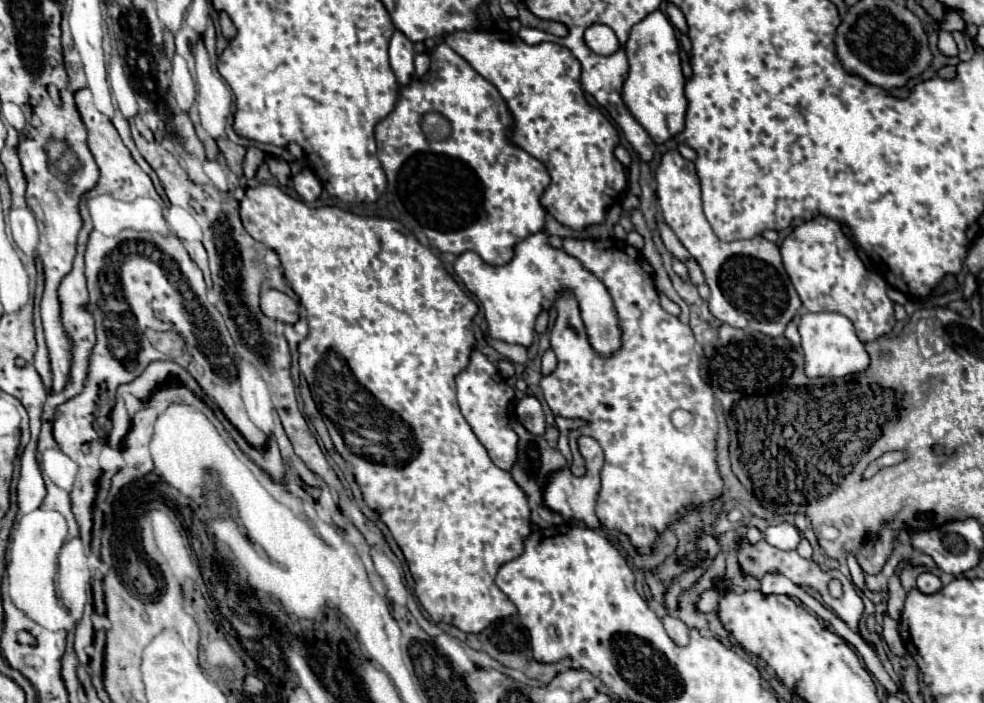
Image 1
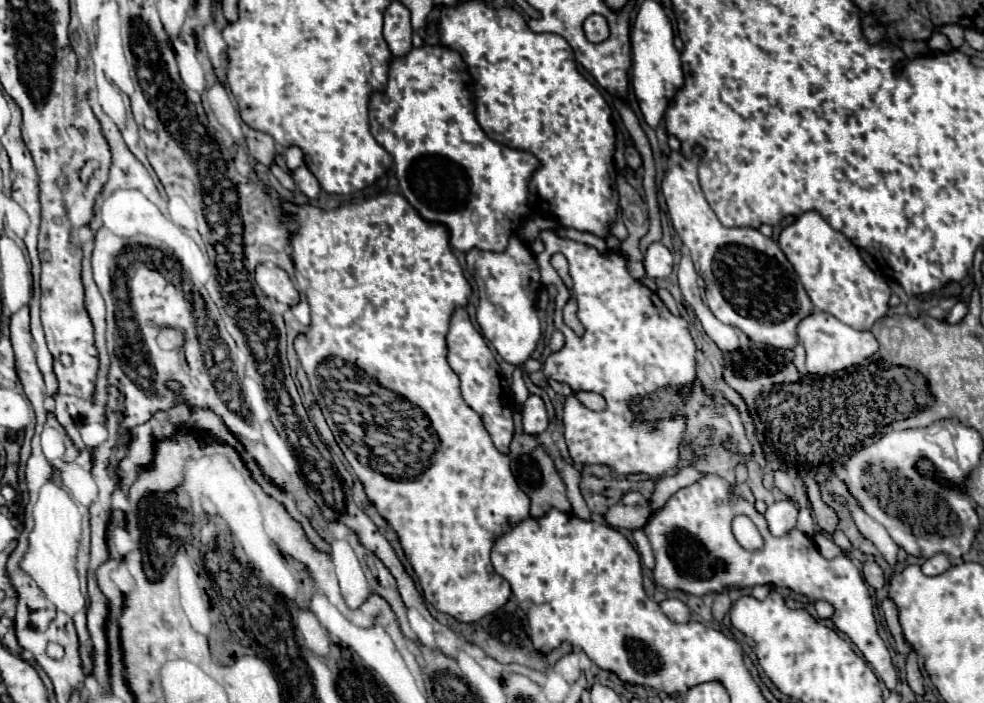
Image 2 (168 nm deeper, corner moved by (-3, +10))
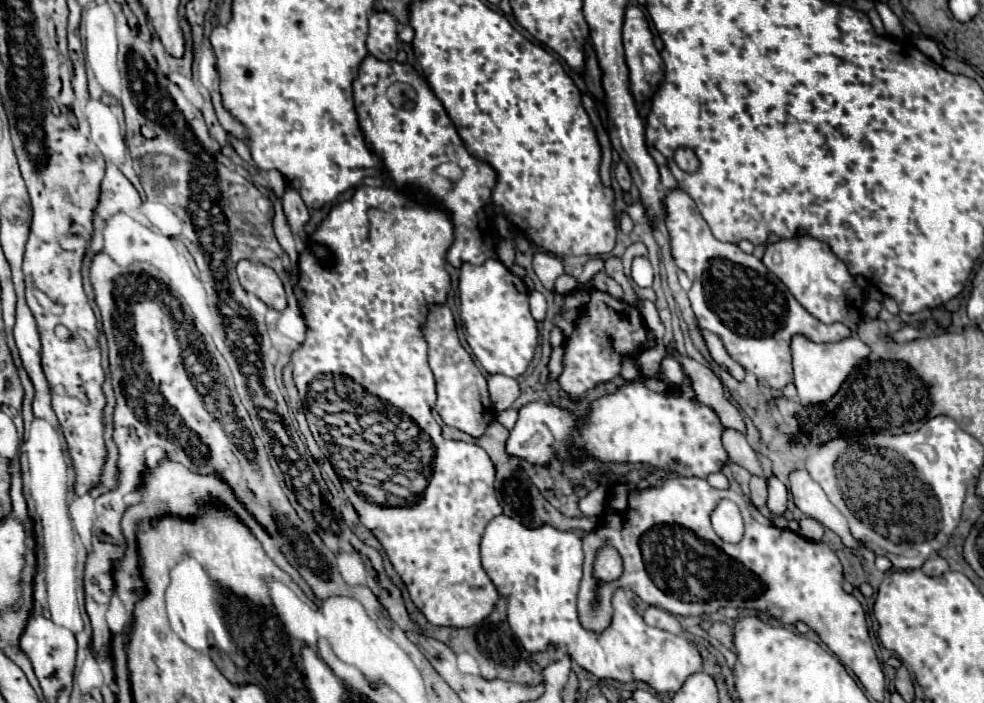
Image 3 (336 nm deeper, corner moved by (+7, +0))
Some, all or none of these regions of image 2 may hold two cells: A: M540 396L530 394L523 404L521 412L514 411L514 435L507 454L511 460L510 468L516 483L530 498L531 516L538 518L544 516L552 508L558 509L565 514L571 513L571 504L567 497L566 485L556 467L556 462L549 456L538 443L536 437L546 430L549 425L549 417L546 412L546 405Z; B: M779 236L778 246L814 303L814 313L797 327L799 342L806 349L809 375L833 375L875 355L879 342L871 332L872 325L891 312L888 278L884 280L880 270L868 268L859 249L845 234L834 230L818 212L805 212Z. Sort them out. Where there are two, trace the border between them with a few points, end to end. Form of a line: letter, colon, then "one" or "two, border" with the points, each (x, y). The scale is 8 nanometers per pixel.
A: two, border (520, 412), (522, 429), (535, 437)
B: two, border (815, 311), (825, 311), (856, 329), (868, 329), (870, 331)

